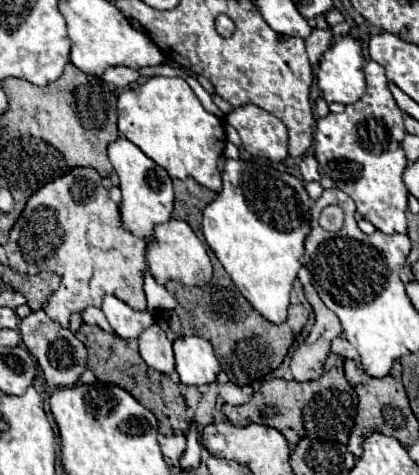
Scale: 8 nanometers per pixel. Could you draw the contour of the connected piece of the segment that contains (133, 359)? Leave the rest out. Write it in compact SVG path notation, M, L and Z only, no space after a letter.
M83 322L77 336L89 348L87 366L95 372L95 376L101 382L115 384L115 386L121 386L123 390L129 390L129 394L133 394L133 398L137 398L137 402L141 402L147 410L151 410L155 414L155 418L159 420L161 434L175 434L177 430L181 430L185 426L185 420L187 420L185 398L179 394L177 384L171 382L171 378L167 374L161 374L161 372L145 366L145 362L137 350L129 348L129 344L123 338L119 338L117 334L109 334L105 330L101 330L99 326L89 326Z

